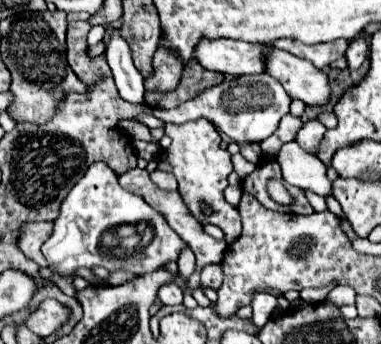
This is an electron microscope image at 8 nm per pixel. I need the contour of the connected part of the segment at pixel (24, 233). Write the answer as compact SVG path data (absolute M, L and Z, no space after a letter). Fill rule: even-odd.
M25 222L19 228L19 236L17 236L19 250L39 266L47 266L47 260L41 254L41 246L51 236L51 230L53 230L53 222Z

